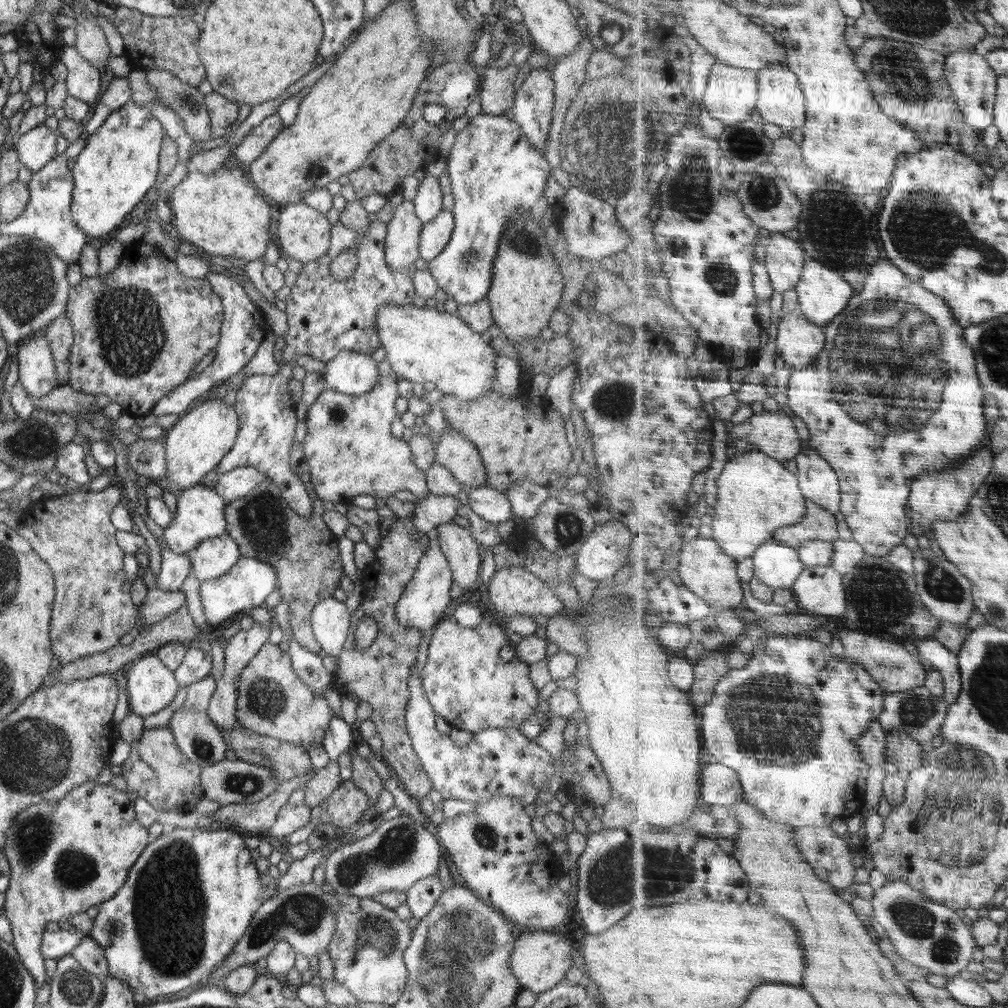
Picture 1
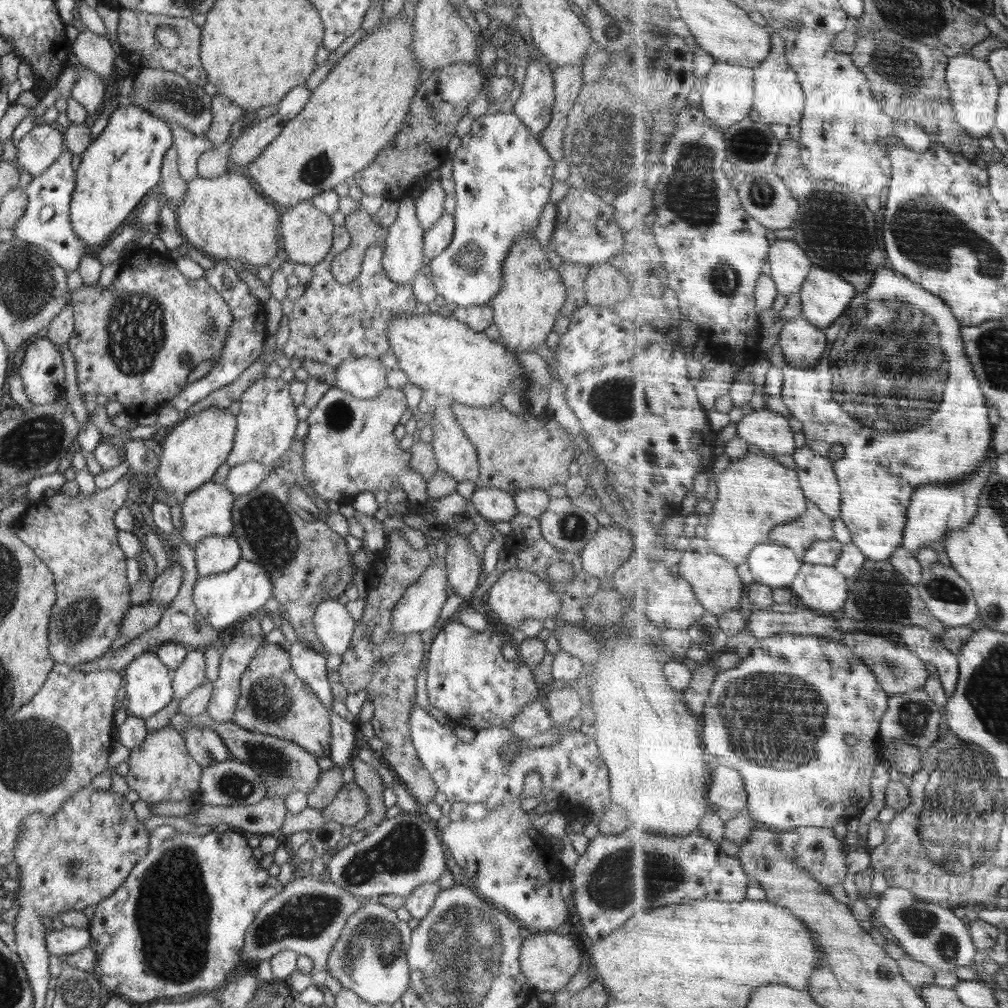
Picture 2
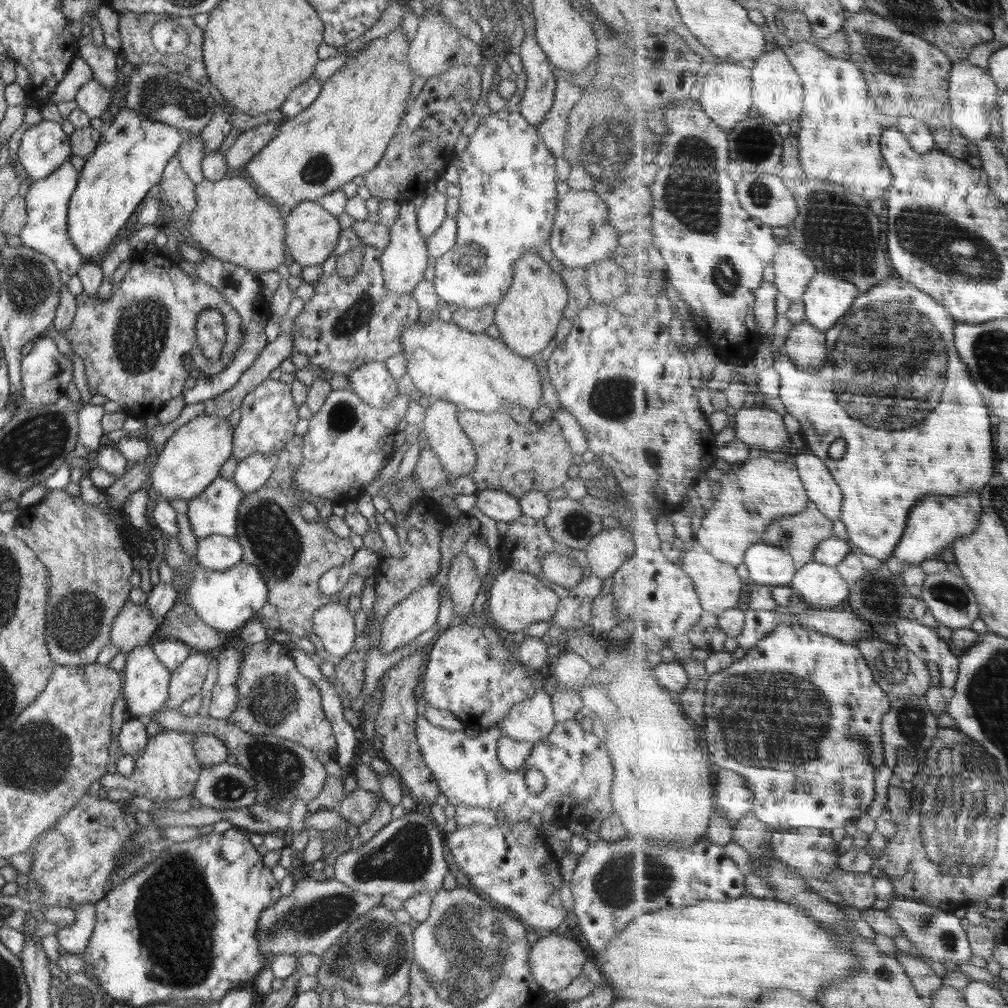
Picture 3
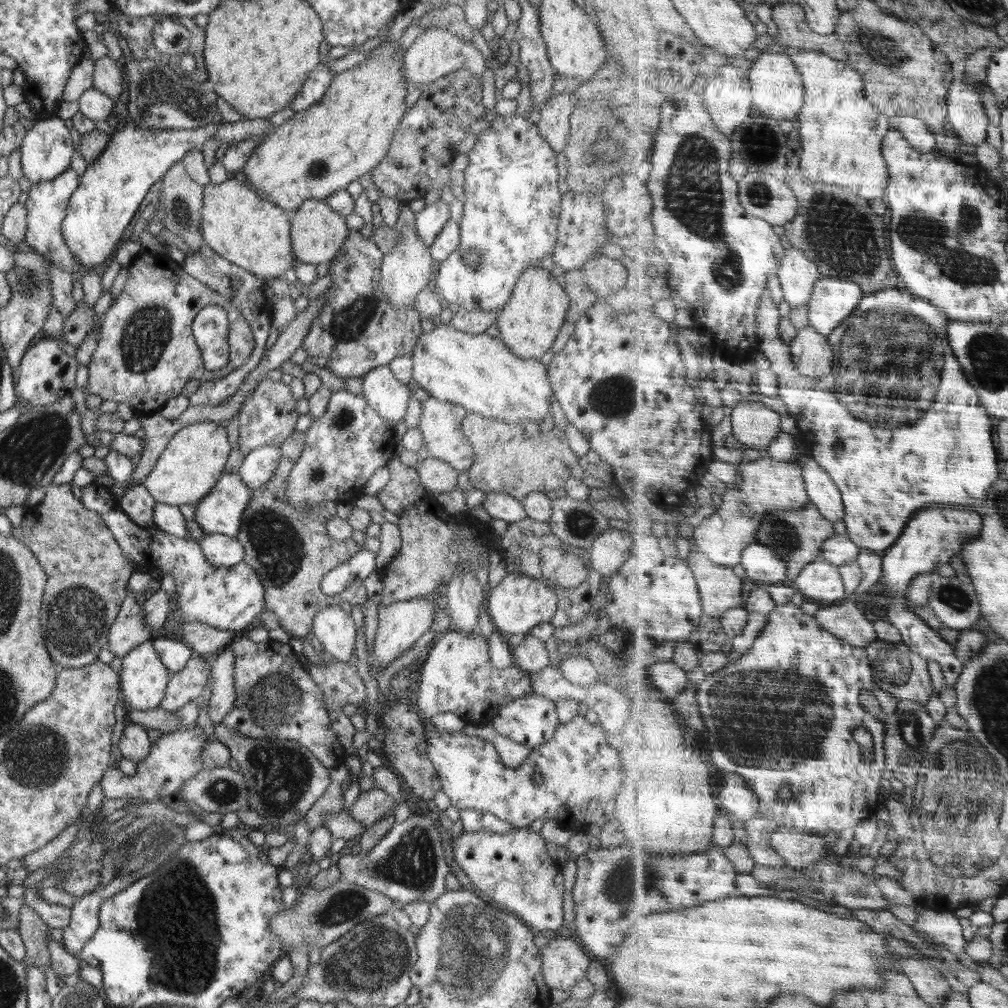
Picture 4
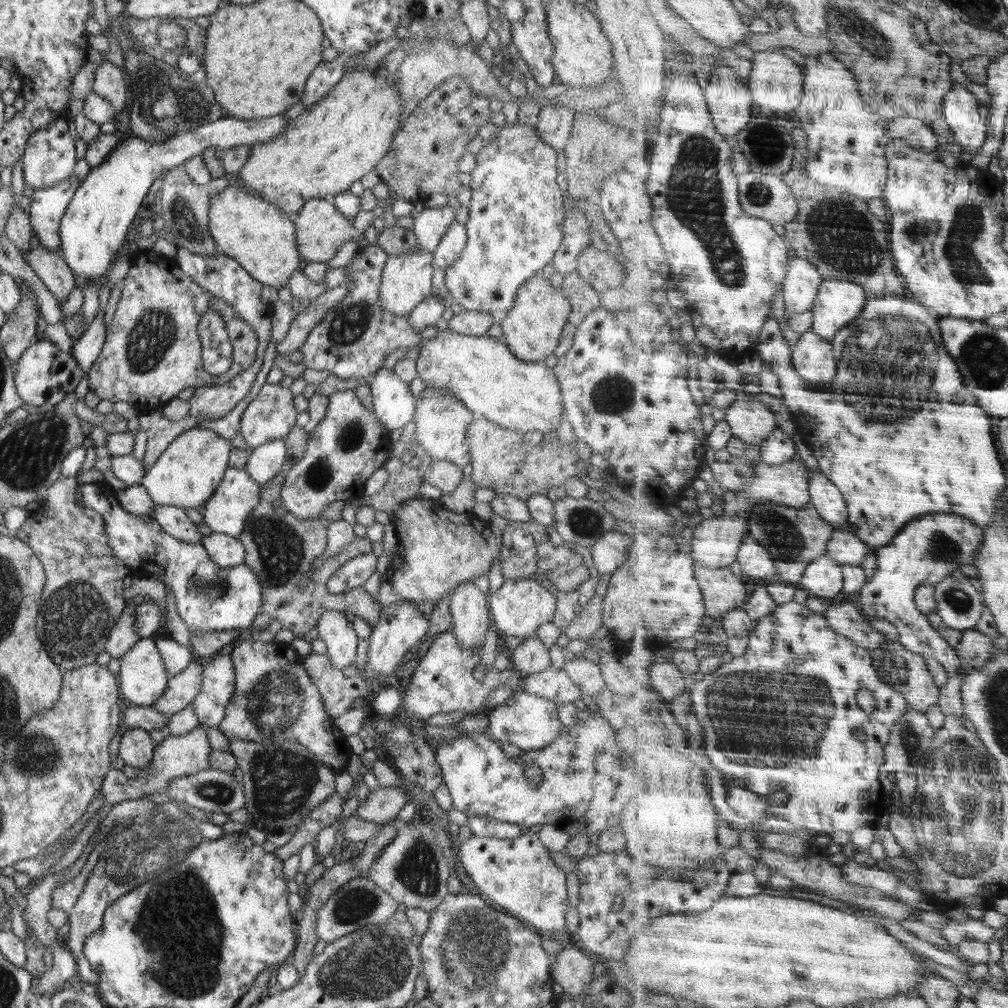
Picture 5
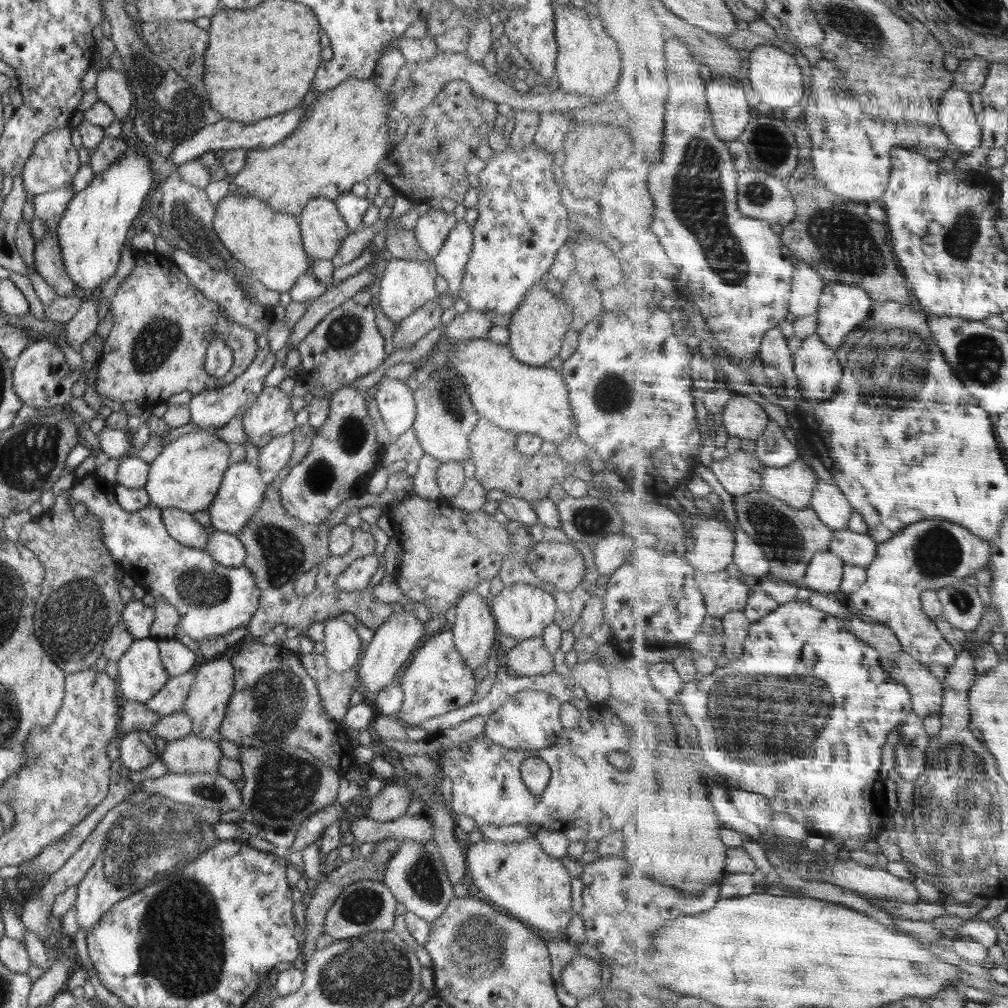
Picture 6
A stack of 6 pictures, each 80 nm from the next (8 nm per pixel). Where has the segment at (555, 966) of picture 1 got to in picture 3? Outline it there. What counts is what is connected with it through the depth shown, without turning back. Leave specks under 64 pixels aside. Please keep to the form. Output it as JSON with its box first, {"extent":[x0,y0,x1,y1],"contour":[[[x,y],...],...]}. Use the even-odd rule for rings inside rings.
{"extent":[528,935,591,993],"contour":[[[559,935],[546,936],[540,938],[538,942],[532,944],[530,955],[528,955],[528,963],[530,963],[530,973],[534,977],[534,981],[546,992],[559,993],[564,990],[575,978],[583,972],[583,966],[591,956],[585,954],[582,946],[578,946],[577,942]]]}

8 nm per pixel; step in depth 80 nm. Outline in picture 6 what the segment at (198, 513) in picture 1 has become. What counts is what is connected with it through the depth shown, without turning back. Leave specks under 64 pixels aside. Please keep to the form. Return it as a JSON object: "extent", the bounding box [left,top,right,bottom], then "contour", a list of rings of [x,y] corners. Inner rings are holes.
{"extent":[207,461,266,534],"contour":[[[245,461],[228,466],[216,498],[212,500],[207,510],[211,526],[214,526],[217,531],[238,534],[246,526],[248,520],[254,516],[254,513],[260,509],[266,486],[256,463],[250,464]]]}

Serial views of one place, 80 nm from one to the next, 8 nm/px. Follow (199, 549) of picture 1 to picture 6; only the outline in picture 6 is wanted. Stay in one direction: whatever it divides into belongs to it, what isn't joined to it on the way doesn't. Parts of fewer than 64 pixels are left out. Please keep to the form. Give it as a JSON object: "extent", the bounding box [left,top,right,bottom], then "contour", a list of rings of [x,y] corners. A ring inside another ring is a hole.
{"extent":[205,531,246,567],"contour":[[[215,531],[209,535],[205,552],[224,567],[238,567],[244,565],[246,547],[242,541],[233,534]]]}

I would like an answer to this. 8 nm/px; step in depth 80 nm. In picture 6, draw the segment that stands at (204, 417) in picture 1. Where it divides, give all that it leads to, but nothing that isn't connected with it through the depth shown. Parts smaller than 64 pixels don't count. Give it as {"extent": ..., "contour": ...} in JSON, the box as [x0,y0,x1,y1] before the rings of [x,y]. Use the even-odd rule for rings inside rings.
{"extent":[143,429,232,512],"contour":[[[187,429],[185,436],[164,446],[156,460],[150,465],[148,482],[143,490],[148,494],[151,505],[164,508],[178,508],[186,512],[206,512],[216,498],[224,472],[230,466],[232,447],[216,435],[194,429]]]}

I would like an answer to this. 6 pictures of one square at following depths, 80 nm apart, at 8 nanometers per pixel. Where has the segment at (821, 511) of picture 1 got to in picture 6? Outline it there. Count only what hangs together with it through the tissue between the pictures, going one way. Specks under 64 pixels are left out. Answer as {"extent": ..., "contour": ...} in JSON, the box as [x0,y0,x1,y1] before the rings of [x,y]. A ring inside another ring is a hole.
{"extent":[733,490,836,583],"contour":[[[764,490],[734,496],[733,502],[738,508],[738,526],[765,550],[766,558],[770,560],[771,574],[778,574],[790,583],[802,580],[807,575],[812,560],[820,552],[831,548],[836,530],[828,526],[812,506],[797,509]]]}

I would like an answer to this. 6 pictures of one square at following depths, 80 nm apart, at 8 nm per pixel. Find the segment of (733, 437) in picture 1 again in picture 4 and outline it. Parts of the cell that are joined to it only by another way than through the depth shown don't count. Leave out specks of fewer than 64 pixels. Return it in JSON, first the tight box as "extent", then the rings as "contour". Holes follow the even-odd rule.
{"extent":[733,398,783,447],"contour":[[[756,398],[746,400],[733,408],[733,435],[746,447],[770,447],[783,434],[782,417]]]}

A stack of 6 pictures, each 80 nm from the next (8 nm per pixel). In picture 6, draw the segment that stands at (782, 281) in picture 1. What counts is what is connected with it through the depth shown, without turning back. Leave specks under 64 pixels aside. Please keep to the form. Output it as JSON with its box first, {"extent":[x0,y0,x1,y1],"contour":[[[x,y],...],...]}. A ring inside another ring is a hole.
{"extent":[791,261,827,317],"contour":[[[800,261],[792,287],[791,312],[799,317],[818,315],[827,282],[811,264]]]}

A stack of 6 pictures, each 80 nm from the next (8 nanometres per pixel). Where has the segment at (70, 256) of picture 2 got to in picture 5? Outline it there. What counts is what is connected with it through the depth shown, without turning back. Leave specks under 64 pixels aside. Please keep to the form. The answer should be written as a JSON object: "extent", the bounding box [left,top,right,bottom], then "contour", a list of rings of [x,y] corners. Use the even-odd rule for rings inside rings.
{"extent":[29,174,79,253],"contour":[[[72,174],[58,184],[36,189],[31,195],[29,218],[32,231],[38,237],[41,246],[60,253],[61,238],[59,227],[68,208],[70,199],[79,187],[76,175]]]}

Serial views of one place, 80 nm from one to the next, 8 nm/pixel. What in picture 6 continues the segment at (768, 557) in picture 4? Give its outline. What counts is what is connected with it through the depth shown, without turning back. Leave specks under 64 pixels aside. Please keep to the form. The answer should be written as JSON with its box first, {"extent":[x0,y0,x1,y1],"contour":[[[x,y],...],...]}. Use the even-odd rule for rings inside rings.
{"extent":[735,526,771,578],"contour":[[[741,526],[736,527],[737,529],[737,547],[736,547],[736,556],[735,562],[739,570],[743,574],[754,574],[754,576],[764,576],[768,574],[770,578],[771,574],[771,564],[770,560],[766,558],[765,550],[759,545],[759,542],[756,542]]]}

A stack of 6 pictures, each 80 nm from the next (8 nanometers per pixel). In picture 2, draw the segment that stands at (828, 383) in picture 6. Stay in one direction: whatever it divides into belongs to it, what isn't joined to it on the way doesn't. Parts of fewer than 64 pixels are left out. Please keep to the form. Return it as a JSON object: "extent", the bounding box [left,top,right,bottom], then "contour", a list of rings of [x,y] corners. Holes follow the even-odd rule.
{"extent":[779,316,827,369],"contour":[[[805,316],[790,319],[779,337],[787,364],[806,369],[818,366],[827,344],[827,331],[812,324]]]}

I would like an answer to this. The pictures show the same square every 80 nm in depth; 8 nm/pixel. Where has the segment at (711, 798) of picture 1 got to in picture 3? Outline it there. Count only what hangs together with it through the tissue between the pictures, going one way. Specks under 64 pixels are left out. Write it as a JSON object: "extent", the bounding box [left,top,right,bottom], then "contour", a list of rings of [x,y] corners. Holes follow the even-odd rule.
{"extent":[717,767,755,820],"contour":[[[721,767],[717,773],[717,802],[725,812],[728,813],[729,818],[742,820],[748,813],[754,810],[755,794],[754,791],[747,785],[747,778],[743,773],[735,771],[733,768],[729,769]]]}

